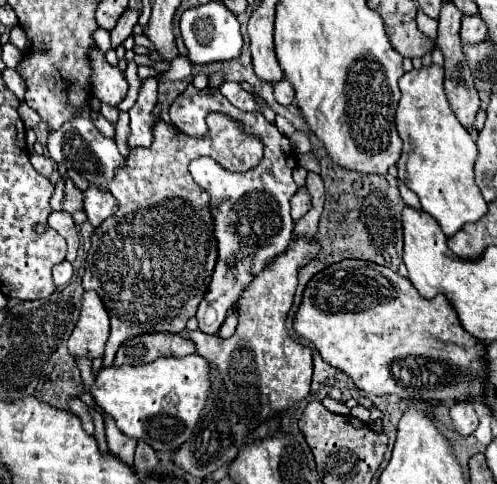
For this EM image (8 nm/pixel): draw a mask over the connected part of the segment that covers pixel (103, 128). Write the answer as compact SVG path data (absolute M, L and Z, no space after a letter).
M91 112L91 120L95 124L95 128L103 134L103 136L115 136L115 126L111 122L107 122L99 112Z

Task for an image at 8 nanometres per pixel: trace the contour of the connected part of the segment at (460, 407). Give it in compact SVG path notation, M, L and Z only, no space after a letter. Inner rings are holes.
M455 404L451 406L451 422L453 422L453 430L461 436L467 438L475 432L479 418L475 414L473 404Z

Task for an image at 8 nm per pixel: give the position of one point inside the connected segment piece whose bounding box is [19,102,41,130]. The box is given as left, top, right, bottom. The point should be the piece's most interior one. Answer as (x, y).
(28, 115)

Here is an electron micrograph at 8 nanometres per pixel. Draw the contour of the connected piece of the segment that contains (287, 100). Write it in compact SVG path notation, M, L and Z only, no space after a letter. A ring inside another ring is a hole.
M281 80L279 84L275 84L275 100L281 106L289 106L293 102L293 96L295 96L295 90L289 80Z

